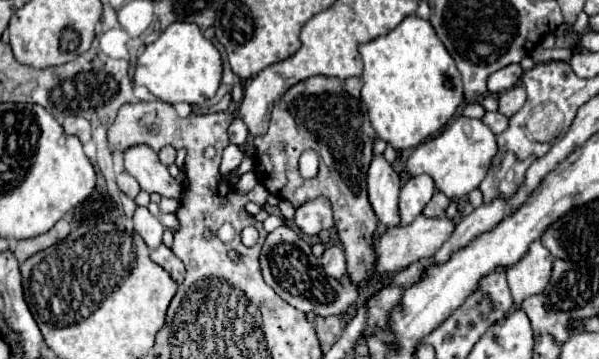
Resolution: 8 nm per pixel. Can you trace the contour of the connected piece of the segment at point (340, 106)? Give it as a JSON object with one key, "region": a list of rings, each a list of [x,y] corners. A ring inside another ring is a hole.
{"region":[[[315,75],[315,77],[309,77],[305,81],[299,81],[275,103],[275,107],[271,111],[271,125],[269,125],[267,133],[255,137],[255,149],[257,149],[255,175],[257,175],[257,181],[263,183],[269,193],[273,193],[279,199],[285,197],[295,207],[317,197],[317,195],[325,195],[331,199],[331,205],[335,211],[333,213],[335,227],[337,227],[339,239],[345,247],[347,271],[349,271],[349,279],[353,281],[353,285],[367,279],[371,269],[373,269],[375,253],[373,253],[369,241],[377,231],[377,217],[373,213],[373,207],[369,205],[367,187],[365,187],[367,169],[369,169],[369,163],[373,159],[371,147],[375,141],[375,131],[369,123],[367,107],[361,101],[359,93],[361,93],[361,81],[357,77],[341,81],[341,79],[333,79],[333,77]],[[307,149],[313,149],[319,155],[319,173],[313,179],[303,179],[299,175],[299,157]]]}

